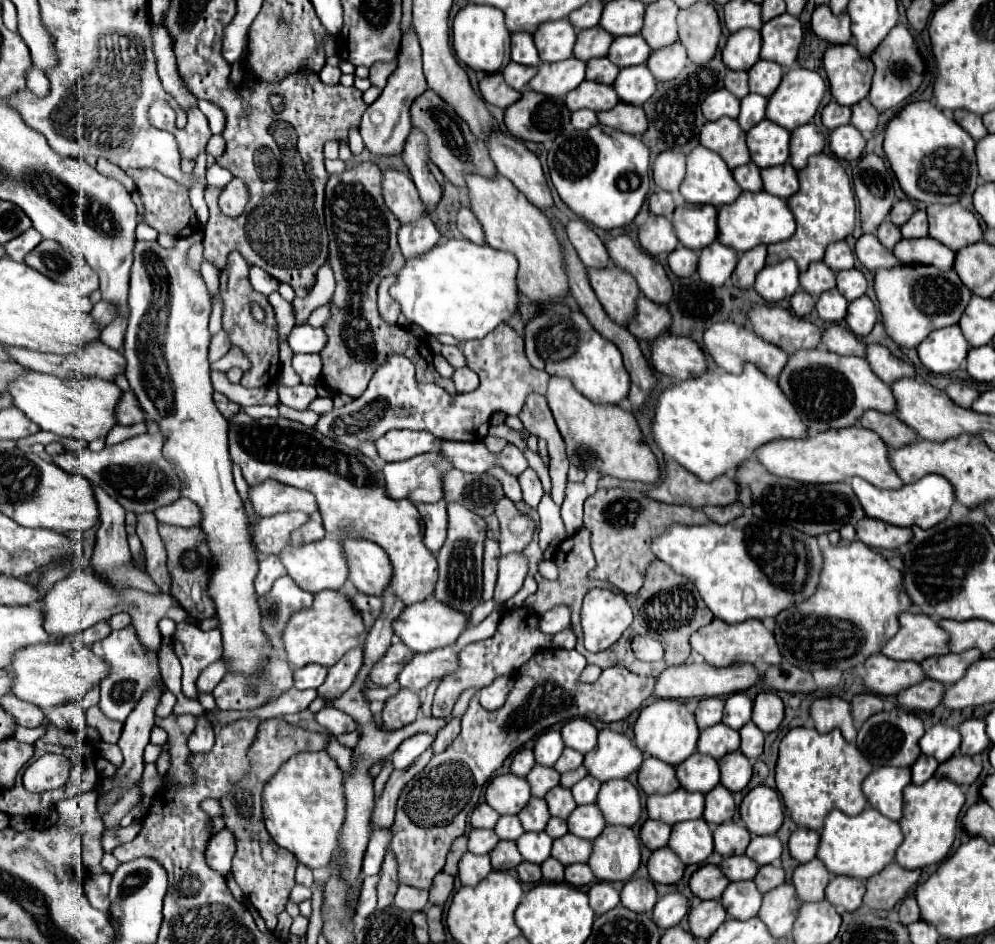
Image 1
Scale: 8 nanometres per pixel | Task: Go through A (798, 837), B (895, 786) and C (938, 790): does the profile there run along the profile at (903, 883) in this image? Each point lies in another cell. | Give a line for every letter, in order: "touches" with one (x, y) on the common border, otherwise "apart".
A: apart
B: apart
C: touches (907, 868)

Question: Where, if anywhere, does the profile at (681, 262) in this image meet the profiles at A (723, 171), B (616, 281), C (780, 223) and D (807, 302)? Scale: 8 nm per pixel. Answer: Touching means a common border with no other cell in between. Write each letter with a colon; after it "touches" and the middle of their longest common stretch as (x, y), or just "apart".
A: apart
B: apart
C: apart
D: apart

